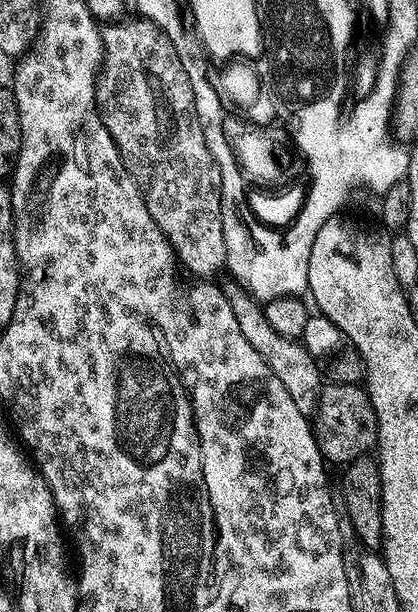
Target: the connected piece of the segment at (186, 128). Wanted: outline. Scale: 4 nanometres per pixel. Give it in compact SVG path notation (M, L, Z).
M119 18L108 23L102 29L103 36L103 63L95 82L95 105L99 111L101 122L105 130L113 138L117 150L123 159L123 165L129 170L129 174L137 182L139 189L143 191L145 202L149 206L149 214L153 214L153 222L166 234L167 240L171 243L171 249L175 251L178 263L183 264L192 272L195 278L211 278L218 268L222 269L227 262L227 251L225 250L225 234L223 233L223 211L221 210L221 170L205 142L205 134L201 130L199 115L195 109L195 95L193 86L189 82L189 74L177 54L175 44L153 21L146 18Z

